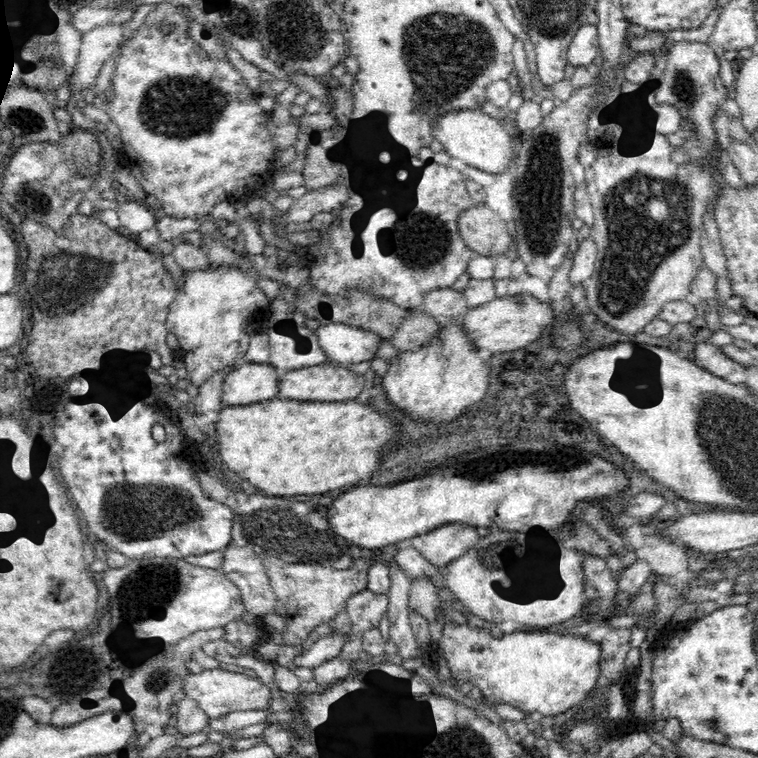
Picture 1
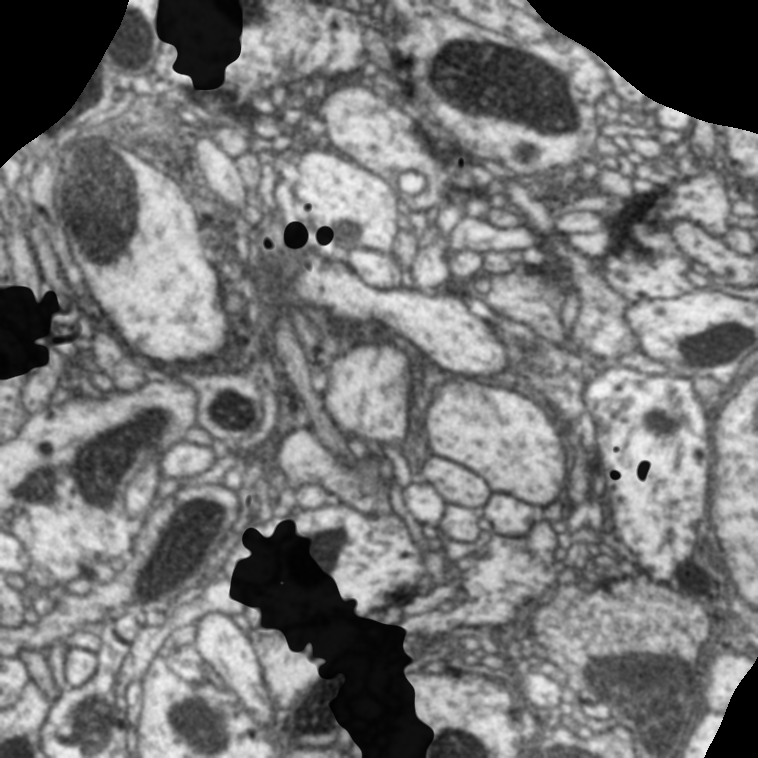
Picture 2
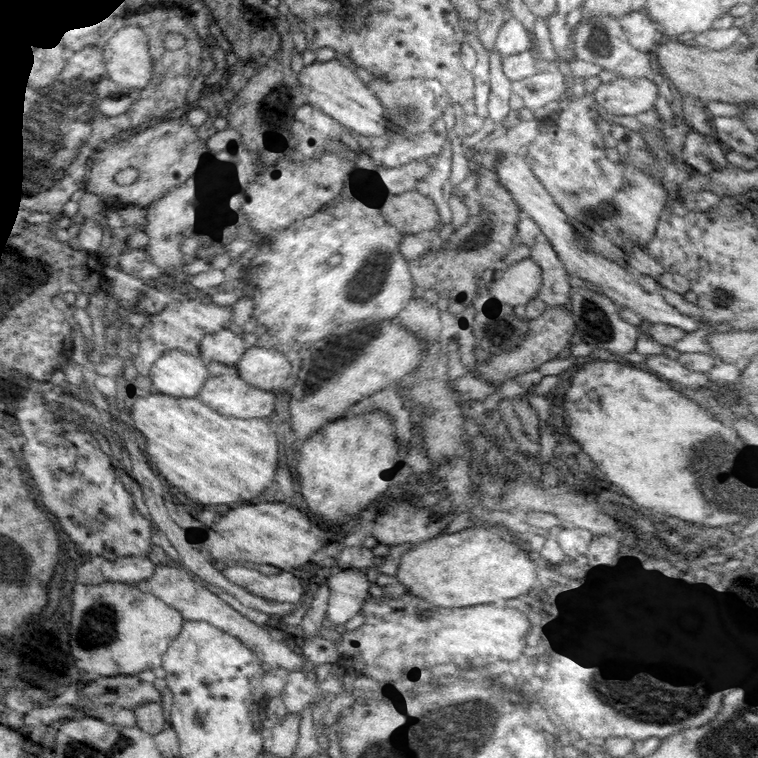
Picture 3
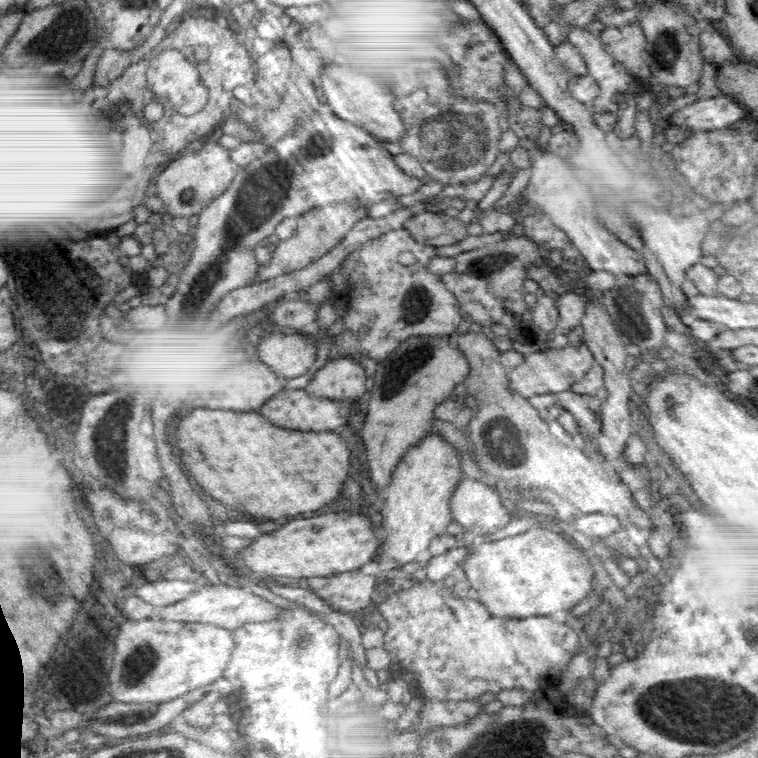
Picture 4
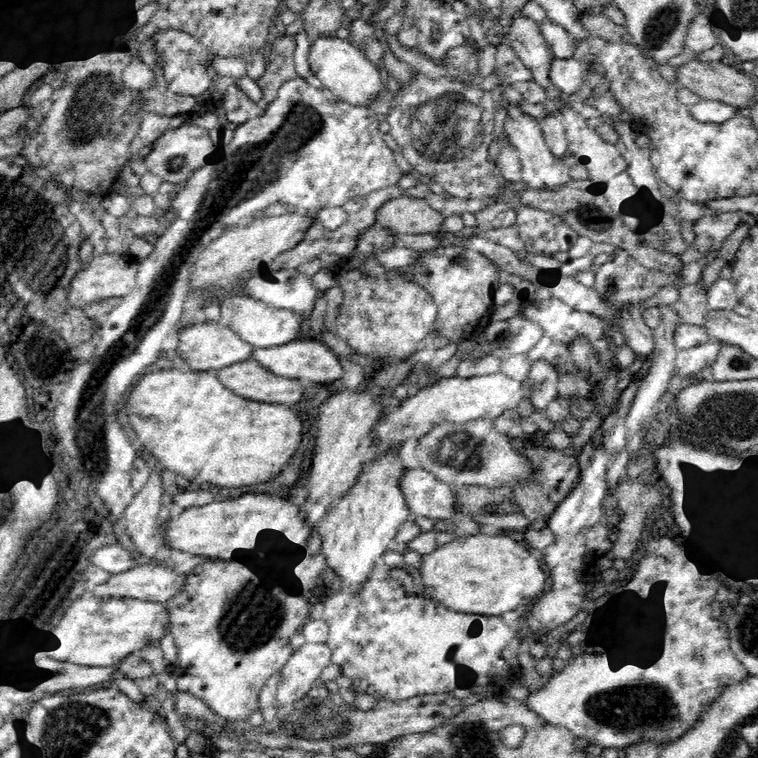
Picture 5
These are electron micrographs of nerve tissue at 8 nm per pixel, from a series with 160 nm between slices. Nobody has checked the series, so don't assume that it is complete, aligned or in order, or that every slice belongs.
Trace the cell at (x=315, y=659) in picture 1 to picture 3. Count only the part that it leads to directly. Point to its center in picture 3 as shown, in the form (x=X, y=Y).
(x=348, y=587)

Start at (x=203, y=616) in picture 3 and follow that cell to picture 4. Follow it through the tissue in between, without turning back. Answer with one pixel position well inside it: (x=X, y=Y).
(x=228, y=607)

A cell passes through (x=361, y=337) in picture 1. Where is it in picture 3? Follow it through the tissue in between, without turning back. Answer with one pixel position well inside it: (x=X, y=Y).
(x=263, y=370)

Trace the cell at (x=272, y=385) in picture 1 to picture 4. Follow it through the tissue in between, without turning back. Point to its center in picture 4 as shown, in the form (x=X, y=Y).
(x=243, y=387)

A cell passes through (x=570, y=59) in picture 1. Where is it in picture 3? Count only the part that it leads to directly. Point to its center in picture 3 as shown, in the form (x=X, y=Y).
(x=513, y=39)

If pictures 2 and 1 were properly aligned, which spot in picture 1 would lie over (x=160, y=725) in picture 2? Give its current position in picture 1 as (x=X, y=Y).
(x=487, y=26)

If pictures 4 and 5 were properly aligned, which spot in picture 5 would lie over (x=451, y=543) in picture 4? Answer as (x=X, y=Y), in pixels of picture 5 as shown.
(x=411, y=540)

